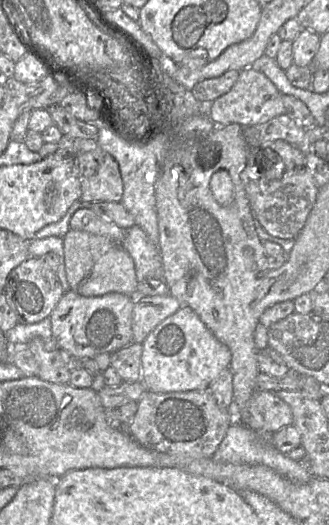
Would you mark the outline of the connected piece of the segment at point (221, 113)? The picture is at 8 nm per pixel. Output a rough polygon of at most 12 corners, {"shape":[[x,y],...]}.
{"shape":[[241,70],[208,105],[217,126],[242,127],[285,113],[281,92],[262,72]]}

